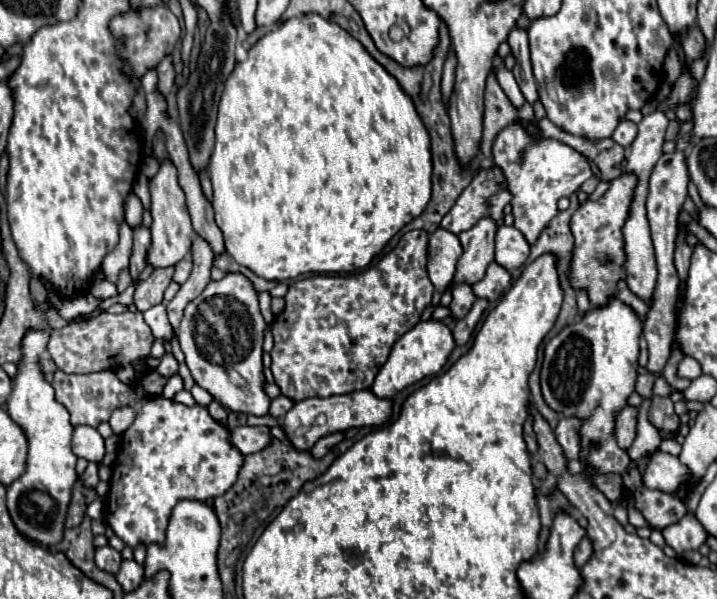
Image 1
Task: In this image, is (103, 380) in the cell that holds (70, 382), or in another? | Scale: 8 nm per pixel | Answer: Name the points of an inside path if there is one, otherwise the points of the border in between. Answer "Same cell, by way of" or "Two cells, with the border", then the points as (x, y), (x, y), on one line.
Same cell, by way of (87, 381)

